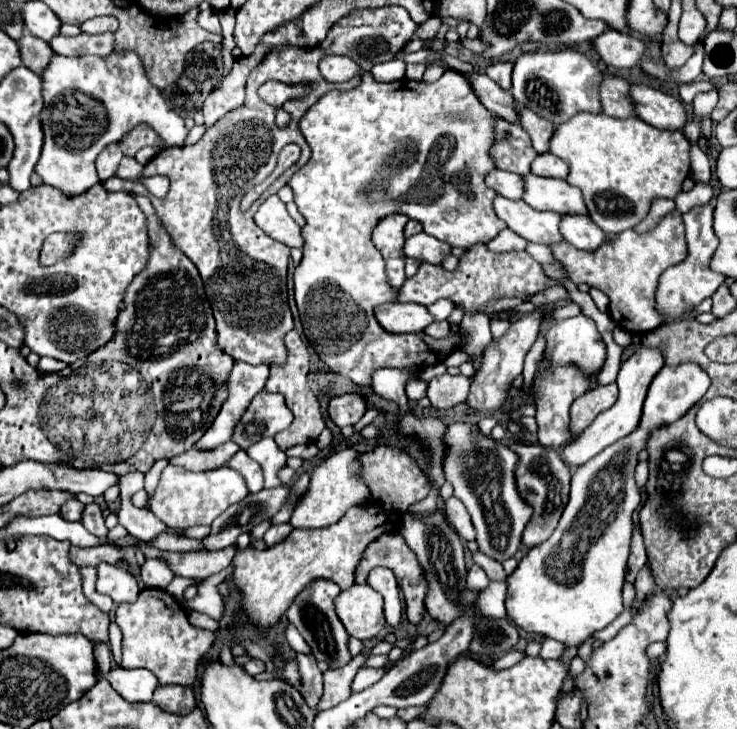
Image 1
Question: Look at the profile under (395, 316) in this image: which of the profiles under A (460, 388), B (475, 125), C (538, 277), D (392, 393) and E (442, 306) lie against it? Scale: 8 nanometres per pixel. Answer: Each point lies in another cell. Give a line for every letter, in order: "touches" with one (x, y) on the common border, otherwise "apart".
A: apart
B: touches (385, 329)
C: touches (413, 302)
D: apart
E: touches (430, 313)

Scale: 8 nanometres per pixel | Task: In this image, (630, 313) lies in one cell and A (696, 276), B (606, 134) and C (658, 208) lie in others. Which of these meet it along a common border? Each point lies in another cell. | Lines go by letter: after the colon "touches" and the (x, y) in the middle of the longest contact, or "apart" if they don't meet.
A: touches (669, 267)
B: touches (621, 231)
C: touches (656, 224)

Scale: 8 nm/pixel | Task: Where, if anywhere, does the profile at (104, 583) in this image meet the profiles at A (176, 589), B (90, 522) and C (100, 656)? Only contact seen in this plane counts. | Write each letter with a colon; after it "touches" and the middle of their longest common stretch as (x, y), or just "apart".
A: apart
B: apart
C: apart

